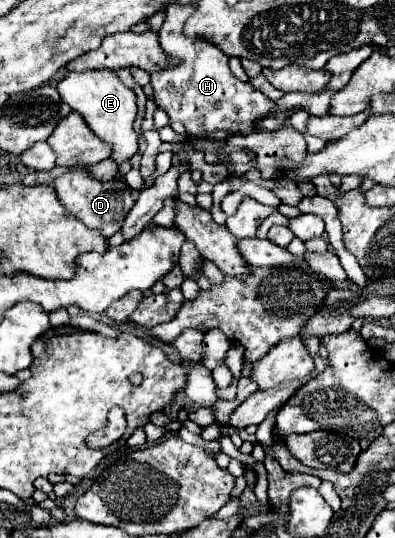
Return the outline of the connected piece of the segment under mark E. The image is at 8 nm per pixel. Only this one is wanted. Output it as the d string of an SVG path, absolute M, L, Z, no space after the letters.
M90 69L82 73L68 73L58 83L58 93L64 103L68 103L74 111L82 115L82 119L90 125L90 129L112 145L112 159L122 163L130 159L138 151L138 137L134 131L136 119L136 95L118 79L112 69Z

